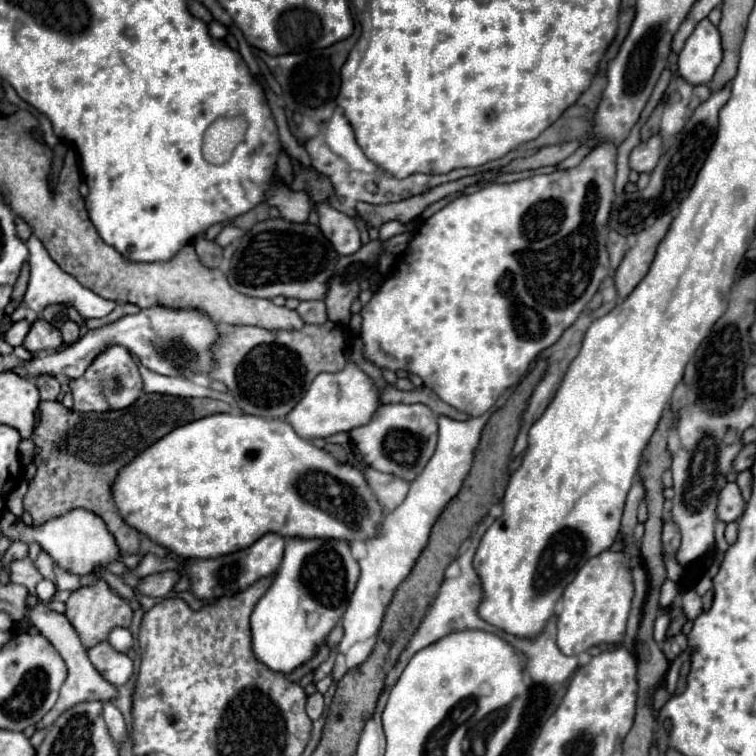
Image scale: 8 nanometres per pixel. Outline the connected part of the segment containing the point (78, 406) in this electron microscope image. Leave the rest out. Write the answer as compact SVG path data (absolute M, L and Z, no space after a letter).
M122 345L106 347L86 369L86 373L78 379L70 381L70 391L74 395L72 411L110 411L110 409L126 409L136 401L142 393L142 377L138 373L138 365L130 357L128 349Z

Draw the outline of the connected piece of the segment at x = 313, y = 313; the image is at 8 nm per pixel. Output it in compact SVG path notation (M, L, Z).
M302 301L296 311L304 323L324 323L328 319L324 301Z

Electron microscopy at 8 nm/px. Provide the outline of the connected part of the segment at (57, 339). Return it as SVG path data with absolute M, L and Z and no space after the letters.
M36 319L24 339L24 347L32 353L40 351L40 349L58 349L62 345L62 335L56 327L52 327L48 321L44 319Z

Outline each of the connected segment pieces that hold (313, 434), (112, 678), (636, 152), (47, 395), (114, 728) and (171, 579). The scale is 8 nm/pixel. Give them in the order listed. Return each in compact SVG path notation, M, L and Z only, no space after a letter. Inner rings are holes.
M348 363L346 369L338 373L320 373L312 381L308 393L298 401L292 413L288 413L286 421L296 429L300 437L308 441L326 439L330 435L366 425L372 413L378 409L378 405L380 405L380 391L376 389L374 381L354 363Z
M98 643L96 647L88 649L88 657L98 673L112 685L124 685L134 673L134 665L128 655L114 651L108 643Z
M654 135L648 141L644 141L632 149L630 169L638 171L638 173L650 173L656 167L660 155L662 155L662 139L660 139L660 135Z
M36 377L36 387L40 391L40 399L42 401L54 401L58 399L60 393L60 383L56 381L56 377Z
M104 703L104 721L108 725L108 731L110 731L110 737L114 739L116 747L120 749L122 743L126 741L128 737L128 731L126 731L126 723L124 723L124 717L122 713L118 711L118 707L114 703Z
M162 571L142 579L142 583L136 589L150 597L166 597L172 593L172 587L176 585L178 579L180 579L178 571Z

